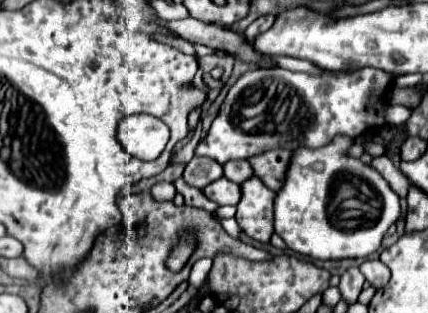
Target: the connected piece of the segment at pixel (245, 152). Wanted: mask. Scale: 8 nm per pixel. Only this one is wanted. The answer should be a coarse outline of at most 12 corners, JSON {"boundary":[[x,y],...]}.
{"boundary":[[254,69],[196,155],[220,165],[400,125],[396,75]]}

